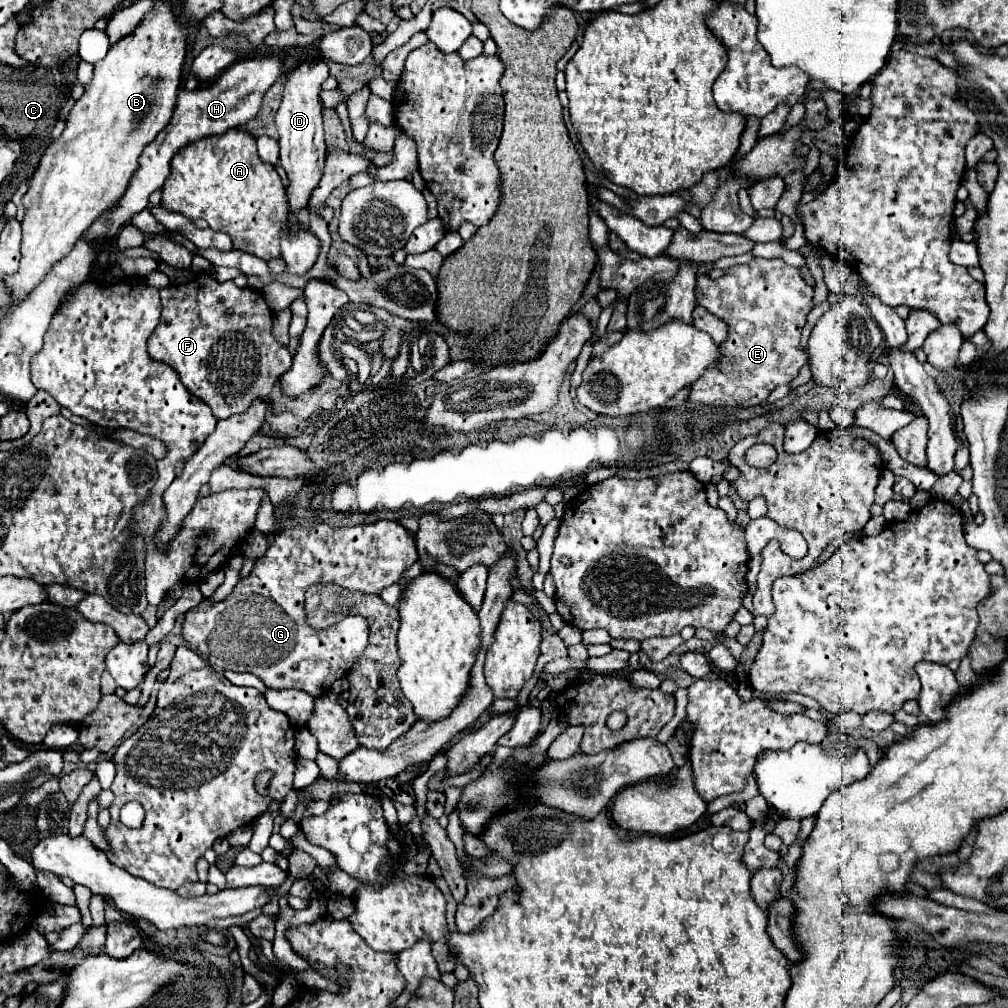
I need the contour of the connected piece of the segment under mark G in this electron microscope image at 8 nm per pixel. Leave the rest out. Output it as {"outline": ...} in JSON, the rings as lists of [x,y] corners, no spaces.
{"outline":[[[378,520],[374,524],[356,524],[344,528],[330,528],[326,522],[310,526],[284,528],[276,534],[268,552],[256,560],[248,578],[238,580],[232,594],[214,606],[202,604],[190,610],[184,620],[184,640],[190,648],[208,658],[210,666],[224,672],[252,672],[268,688],[300,688],[314,696],[330,690],[332,682],[354,666],[358,656],[368,646],[368,622],[362,616],[346,616],[326,630],[314,630],[304,620],[304,592],[316,582],[334,582],[348,590],[382,592],[386,586],[400,580],[402,572],[418,558],[412,534],[394,520]]]}

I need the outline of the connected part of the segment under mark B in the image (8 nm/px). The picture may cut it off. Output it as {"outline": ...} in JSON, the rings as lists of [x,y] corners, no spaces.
{"outline":[[[158,2],[156,10],[146,14],[146,20],[118,44],[110,46],[108,54],[94,64],[94,78],[84,88],[80,100],[66,118],[66,130],[60,138],[48,144],[32,180],[24,194],[24,220],[22,220],[22,258],[20,268],[12,276],[4,276],[4,284],[10,290],[10,304],[20,306],[30,292],[46,278],[50,268],[70,254],[84,232],[110,208],[114,208],[124,196],[132,176],[140,168],[138,158],[146,144],[170,122],[176,106],[176,94],[182,76],[182,64],[186,56],[186,30],[176,22],[176,16],[168,2]]]}

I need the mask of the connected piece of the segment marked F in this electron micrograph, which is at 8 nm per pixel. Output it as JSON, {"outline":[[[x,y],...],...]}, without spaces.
{"outline":[[[198,274],[186,284],[160,288],[158,292],[162,300],[162,316],[148,340],[148,352],[154,360],[174,366],[182,384],[196,398],[206,402],[216,418],[240,414],[252,400],[266,398],[274,382],[292,366],[292,354],[288,348],[280,346],[270,332],[272,310],[260,290],[238,288],[234,282],[218,282],[210,274]]]}

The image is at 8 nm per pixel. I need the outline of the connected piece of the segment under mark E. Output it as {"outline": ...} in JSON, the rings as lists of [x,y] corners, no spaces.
{"outline":[[[754,258],[748,264],[730,266],[726,274],[718,280],[712,280],[706,274],[698,276],[698,284],[696,284],[698,304],[728,324],[728,338],[726,342],[720,344],[722,364],[714,366],[712,370],[706,370],[698,378],[698,382],[692,384],[690,400],[696,404],[710,404],[724,408],[756,406],[762,404],[776,386],[792,382],[798,376],[798,370],[808,360],[800,348],[800,332],[802,326],[806,324],[808,312],[812,310],[812,296],[814,290],[804,282],[800,270],[788,266],[782,258]]]}

